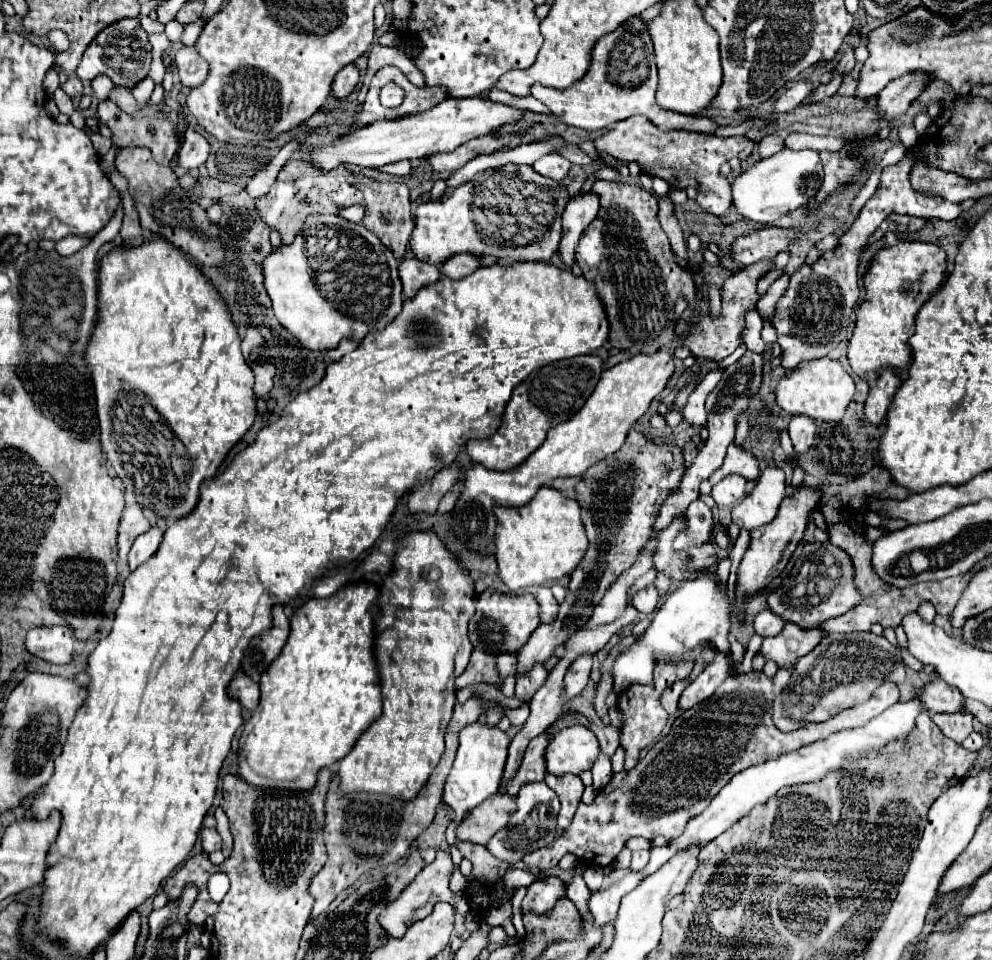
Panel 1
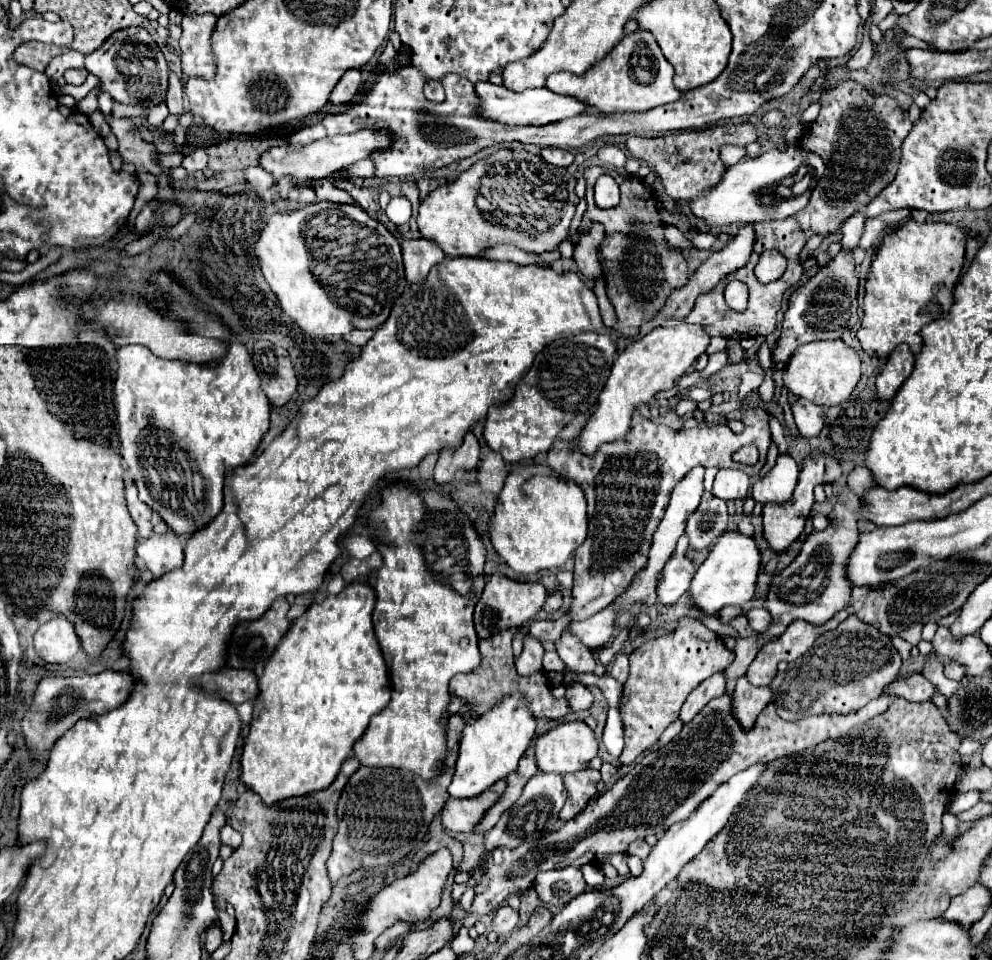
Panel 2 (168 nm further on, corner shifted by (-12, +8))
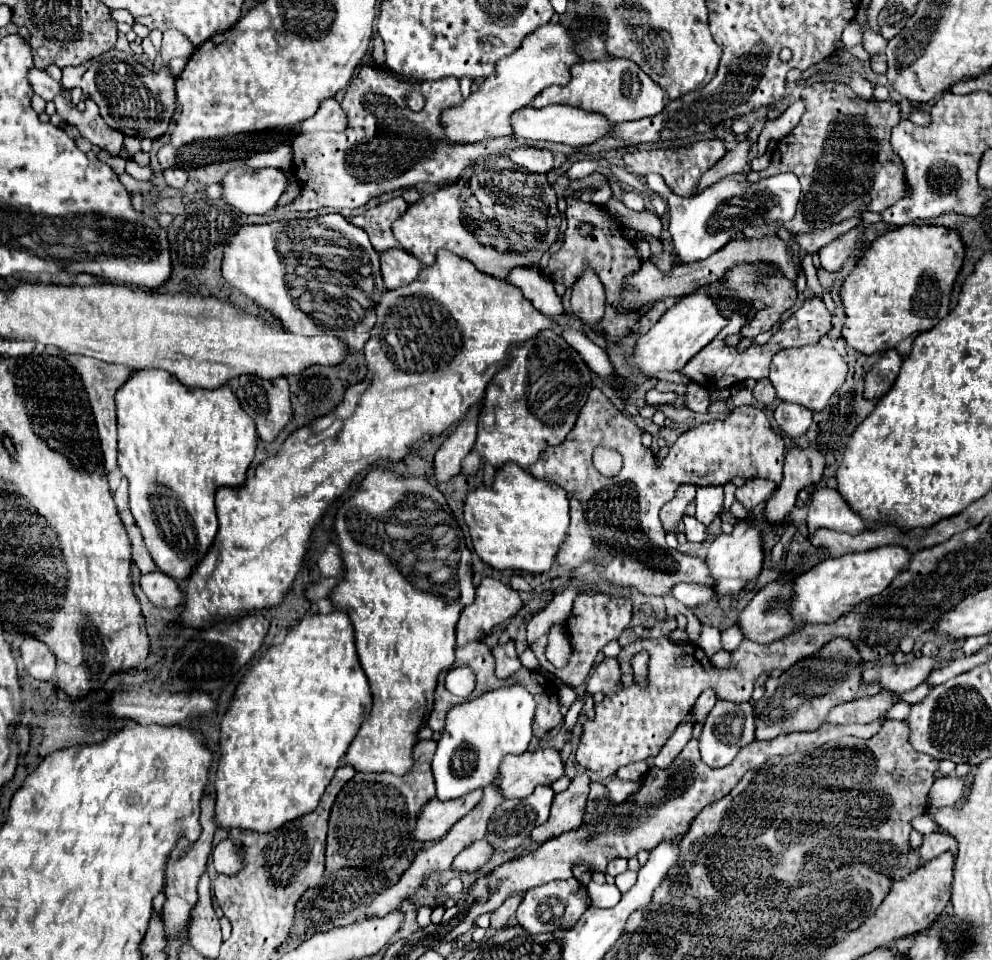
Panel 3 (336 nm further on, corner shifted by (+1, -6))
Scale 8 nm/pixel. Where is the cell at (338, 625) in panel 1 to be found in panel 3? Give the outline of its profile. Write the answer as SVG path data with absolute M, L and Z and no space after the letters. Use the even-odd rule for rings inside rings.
M345 612L305 616L245 674L221 720L215 822L225 830L273 832L315 810L369 710L371 692L355 652L349 616Z

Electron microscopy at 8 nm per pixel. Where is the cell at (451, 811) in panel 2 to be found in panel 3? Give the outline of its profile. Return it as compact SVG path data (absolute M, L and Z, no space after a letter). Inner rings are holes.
M473 790L469 796L461 796L457 800L429 800L417 816L417 824L413 830L413 838L421 842L435 842L441 840L449 828L469 814L481 800L483 790Z

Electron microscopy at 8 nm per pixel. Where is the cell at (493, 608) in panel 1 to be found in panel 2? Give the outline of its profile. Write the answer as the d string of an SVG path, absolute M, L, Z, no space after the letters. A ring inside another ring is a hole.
M500 572L492 574L474 610L474 626L478 638L490 638L498 632L526 626L542 610L544 600L546 600L546 588L540 582L516 582Z

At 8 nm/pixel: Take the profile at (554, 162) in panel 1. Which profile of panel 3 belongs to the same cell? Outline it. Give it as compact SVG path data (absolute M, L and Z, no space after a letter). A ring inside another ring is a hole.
M531 144L531 146L513 148L509 152L509 158L517 166L525 168L527 172L543 172L543 174L547 174L549 170L553 170L553 154L543 146Z

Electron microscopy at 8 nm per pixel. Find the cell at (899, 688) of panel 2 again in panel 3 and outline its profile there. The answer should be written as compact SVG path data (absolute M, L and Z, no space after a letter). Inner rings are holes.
M881 690L873 698L857 698L857 700L839 704L837 708L833 708L829 712L829 716L825 718L825 722L833 724L833 726L867 724L867 722L873 722L873 720L881 720L881 716L885 714L885 710L889 710L897 702L899 700L895 698L893 692Z

